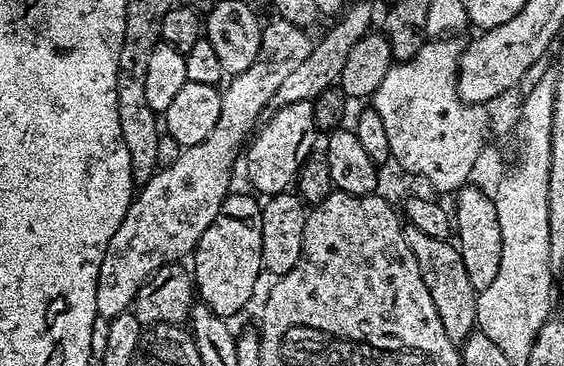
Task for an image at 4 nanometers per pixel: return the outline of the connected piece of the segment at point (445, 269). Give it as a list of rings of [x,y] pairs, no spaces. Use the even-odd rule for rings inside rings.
[[[404,226],[405,241],[409,241],[409,249],[413,249],[413,257],[417,257],[417,269],[421,269],[421,277],[425,281],[425,289],[429,289],[429,297],[433,297],[433,305],[437,305],[437,317],[441,317],[441,326],[445,329],[445,337],[456,345],[462,345],[472,332],[476,330],[477,317],[476,291],[469,281],[469,273],[465,269],[465,261],[461,261],[461,253],[454,242],[429,237],[421,233],[421,229]]]

